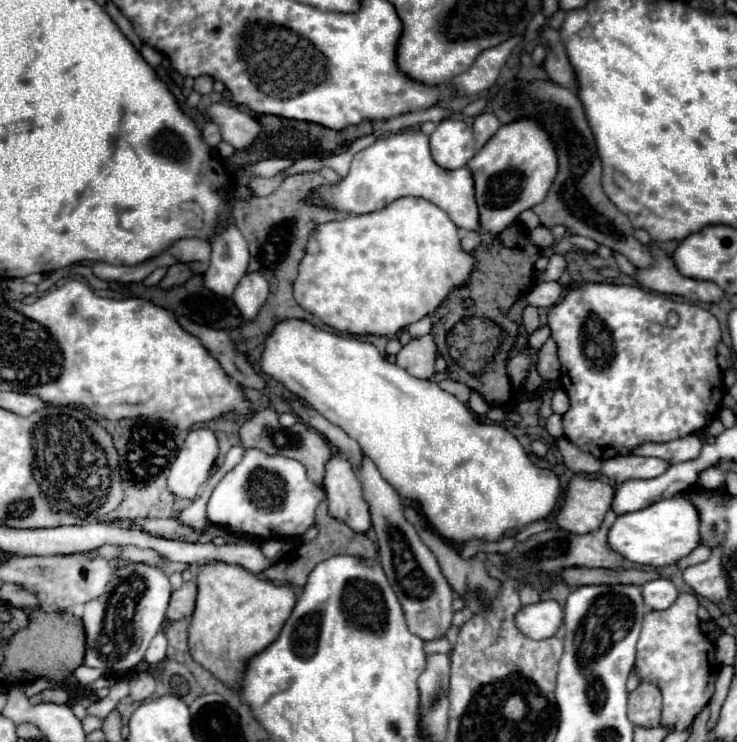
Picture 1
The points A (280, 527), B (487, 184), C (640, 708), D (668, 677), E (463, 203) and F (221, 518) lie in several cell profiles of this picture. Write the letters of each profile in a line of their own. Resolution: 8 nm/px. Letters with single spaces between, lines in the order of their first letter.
A F
B
C
D
E

